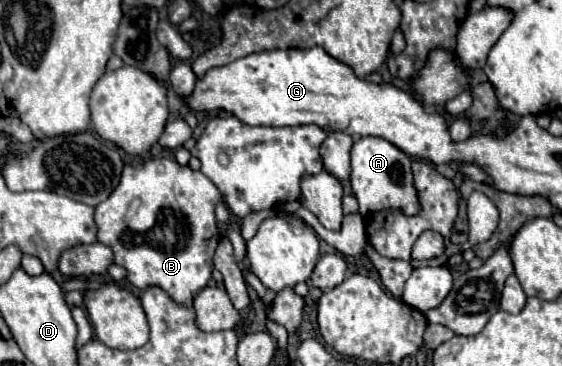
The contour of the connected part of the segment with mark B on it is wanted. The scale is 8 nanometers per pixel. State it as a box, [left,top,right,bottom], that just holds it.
[95,159,221,307]

